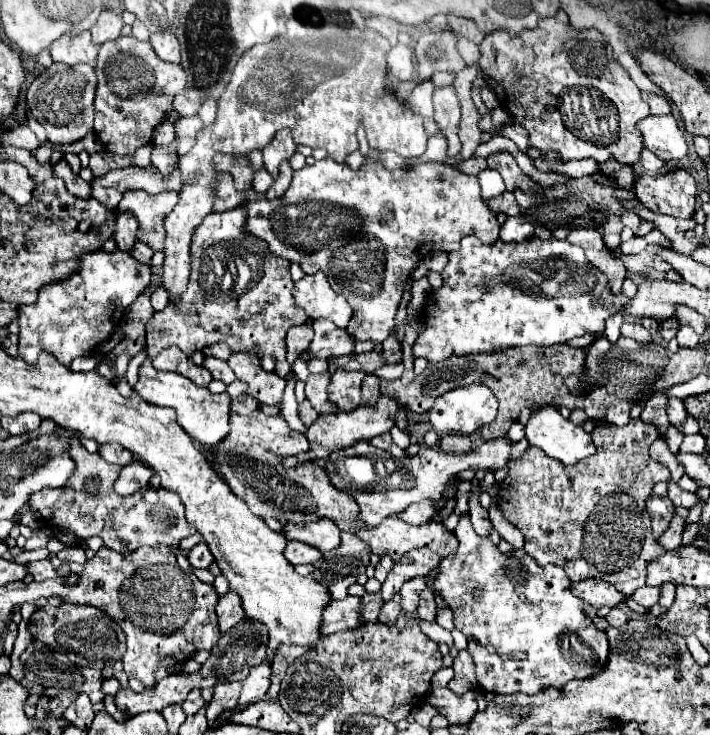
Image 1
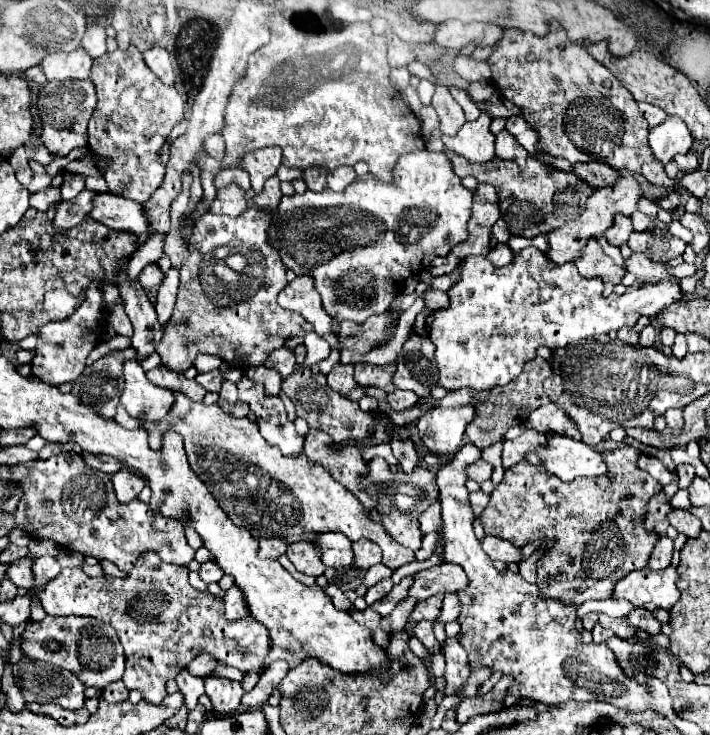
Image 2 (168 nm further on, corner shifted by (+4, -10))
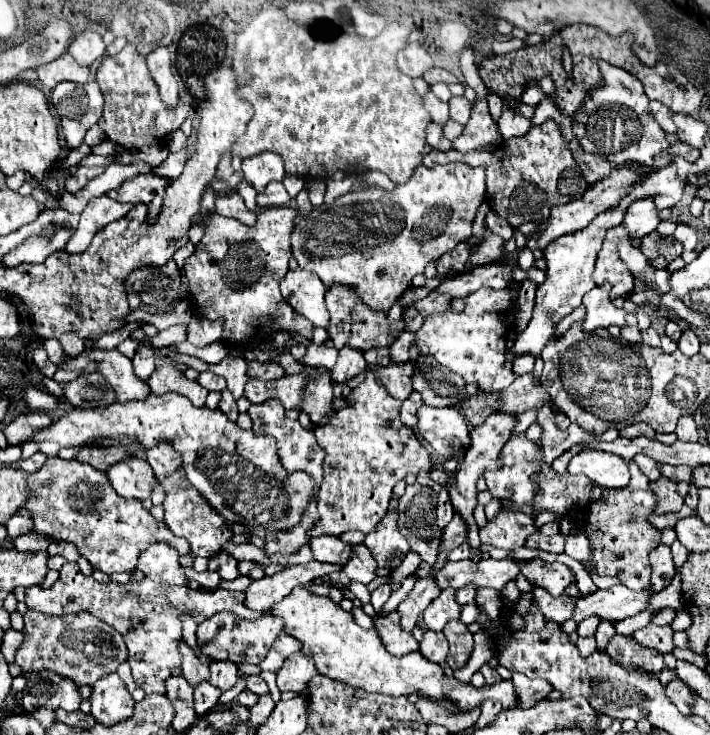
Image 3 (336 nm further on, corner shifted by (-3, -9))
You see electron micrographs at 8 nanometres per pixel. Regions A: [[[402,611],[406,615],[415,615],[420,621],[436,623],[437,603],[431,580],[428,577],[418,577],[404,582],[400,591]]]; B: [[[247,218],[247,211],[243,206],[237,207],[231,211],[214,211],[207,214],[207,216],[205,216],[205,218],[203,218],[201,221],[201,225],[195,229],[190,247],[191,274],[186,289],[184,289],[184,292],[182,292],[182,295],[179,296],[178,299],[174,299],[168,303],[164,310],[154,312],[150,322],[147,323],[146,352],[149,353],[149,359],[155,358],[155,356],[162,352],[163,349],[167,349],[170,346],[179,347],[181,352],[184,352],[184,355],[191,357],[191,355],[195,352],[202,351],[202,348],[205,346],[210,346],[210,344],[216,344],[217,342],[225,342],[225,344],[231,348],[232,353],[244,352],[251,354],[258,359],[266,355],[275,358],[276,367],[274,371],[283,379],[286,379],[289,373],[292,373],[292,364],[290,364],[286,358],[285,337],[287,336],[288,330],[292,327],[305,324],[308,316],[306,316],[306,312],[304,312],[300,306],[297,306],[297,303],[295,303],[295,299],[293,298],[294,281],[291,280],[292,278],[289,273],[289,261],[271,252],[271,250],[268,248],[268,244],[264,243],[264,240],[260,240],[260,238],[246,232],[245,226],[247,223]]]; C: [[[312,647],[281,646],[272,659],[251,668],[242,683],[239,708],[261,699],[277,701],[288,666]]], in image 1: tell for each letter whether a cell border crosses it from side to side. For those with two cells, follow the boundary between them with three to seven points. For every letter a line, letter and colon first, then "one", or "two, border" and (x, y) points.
A: two, border (430, 586), (425, 587), (419, 595), (415, 614)
B: one
C: two, border (269, 660), (271, 679), (268, 689), (263, 696), (264, 698)

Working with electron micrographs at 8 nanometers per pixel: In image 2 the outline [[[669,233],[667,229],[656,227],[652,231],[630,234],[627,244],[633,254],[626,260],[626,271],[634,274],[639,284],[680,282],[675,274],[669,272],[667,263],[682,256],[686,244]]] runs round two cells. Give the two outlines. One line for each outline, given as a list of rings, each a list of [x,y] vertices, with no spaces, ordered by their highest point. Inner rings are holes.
[[[658,227],[652,231],[634,231],[630,234],[627,244],[633,253],[641,253],[654,262],[668,263],[673,258],[682,256],[686,247],[683,240],[669,233],[667,229]]]
[[[633,253],[626,262],[626,271],[634,274],[639,284],[650,284],[661,281],[680,282],[680,279],[675,274],[669,272],[667,263],[654,262],[654,260],[641,253]]]

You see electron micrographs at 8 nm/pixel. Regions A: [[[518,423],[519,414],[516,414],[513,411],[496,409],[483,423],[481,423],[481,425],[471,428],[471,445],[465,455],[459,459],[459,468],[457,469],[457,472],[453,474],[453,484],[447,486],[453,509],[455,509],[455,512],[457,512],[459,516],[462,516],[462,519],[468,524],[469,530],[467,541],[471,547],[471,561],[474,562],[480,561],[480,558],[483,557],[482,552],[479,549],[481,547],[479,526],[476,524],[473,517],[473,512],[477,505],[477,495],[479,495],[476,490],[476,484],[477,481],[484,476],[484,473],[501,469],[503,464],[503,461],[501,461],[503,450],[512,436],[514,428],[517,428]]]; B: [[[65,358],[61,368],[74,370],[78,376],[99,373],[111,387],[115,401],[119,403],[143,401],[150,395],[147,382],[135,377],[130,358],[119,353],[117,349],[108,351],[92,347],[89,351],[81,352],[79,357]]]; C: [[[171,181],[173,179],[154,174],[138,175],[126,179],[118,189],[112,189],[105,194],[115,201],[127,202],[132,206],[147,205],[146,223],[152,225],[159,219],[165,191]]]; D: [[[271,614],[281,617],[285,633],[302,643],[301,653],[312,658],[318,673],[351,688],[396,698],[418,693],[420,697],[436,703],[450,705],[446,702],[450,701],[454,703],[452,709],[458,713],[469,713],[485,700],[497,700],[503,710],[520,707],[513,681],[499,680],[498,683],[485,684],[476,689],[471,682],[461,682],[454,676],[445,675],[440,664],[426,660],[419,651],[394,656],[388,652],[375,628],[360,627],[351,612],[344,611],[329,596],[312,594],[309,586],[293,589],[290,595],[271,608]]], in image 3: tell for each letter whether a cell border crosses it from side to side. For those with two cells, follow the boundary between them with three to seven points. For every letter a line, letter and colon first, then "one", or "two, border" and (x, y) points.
A: one
B: one
C: one
D: one

